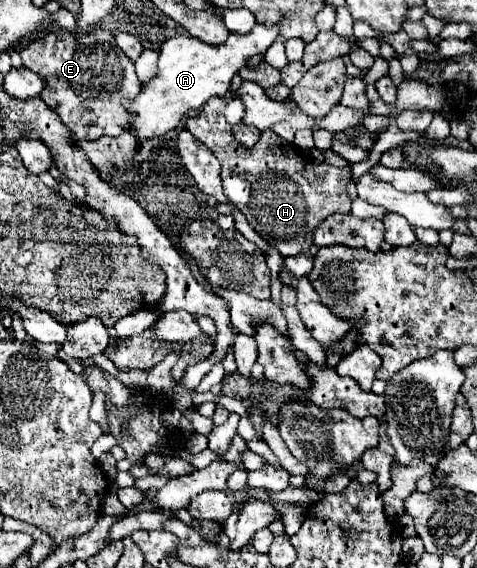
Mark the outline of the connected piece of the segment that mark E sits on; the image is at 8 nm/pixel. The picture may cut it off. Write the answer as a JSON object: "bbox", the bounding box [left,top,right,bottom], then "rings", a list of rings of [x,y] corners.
{"bbox":[21,29,141,141],"rings":[[[95,29],[87,35],[73,35],[71,31],[55,31],[45,33],[31,39],[21,51],[23,65],[31,71],[39,73],[47,81],[47,89],[41,93],[41,99],[61,117],[61,121],[69,127],[69,131],[77,139],[95,141],[103,135],[119,135],[129,129],[133,115],[129,115],[121,103],[121,99],[135,99],[141,93],[141,83],[135,75],[133,61],[117,47],[115,35],[103,29]]]}

